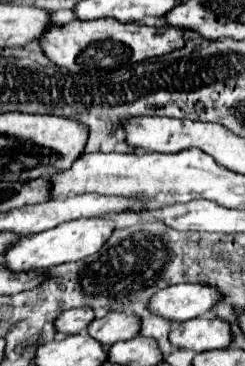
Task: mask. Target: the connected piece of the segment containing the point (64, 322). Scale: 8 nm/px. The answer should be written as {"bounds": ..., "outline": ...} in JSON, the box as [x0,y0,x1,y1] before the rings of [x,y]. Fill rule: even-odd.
{"bounds":[56,307,94,335],"outline":[[[80,307],[80,309],[72,309],[72,311],[64,311],[58,319],[56,319],[56,329],[64,335],[76,335],[82,329],[86,329],[90,323],[94,321],[94,311],[88,307]]]}

